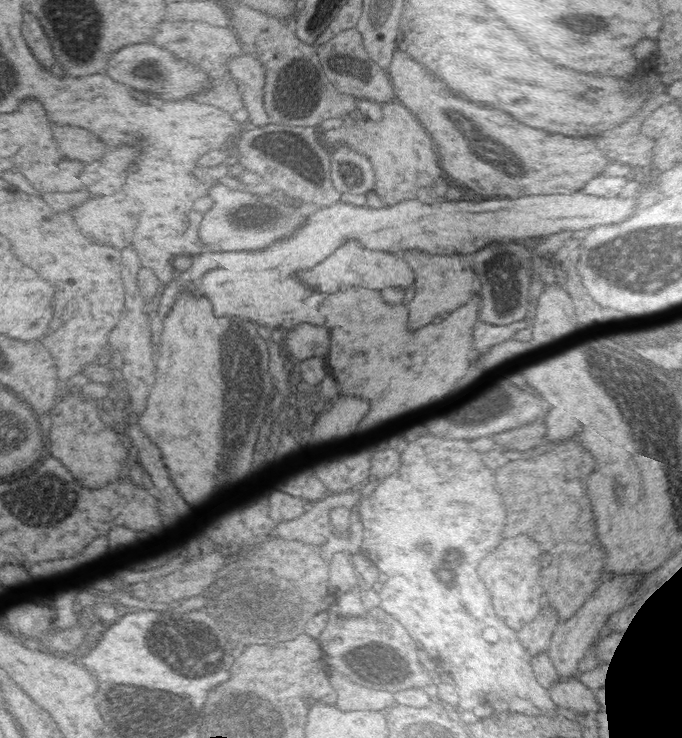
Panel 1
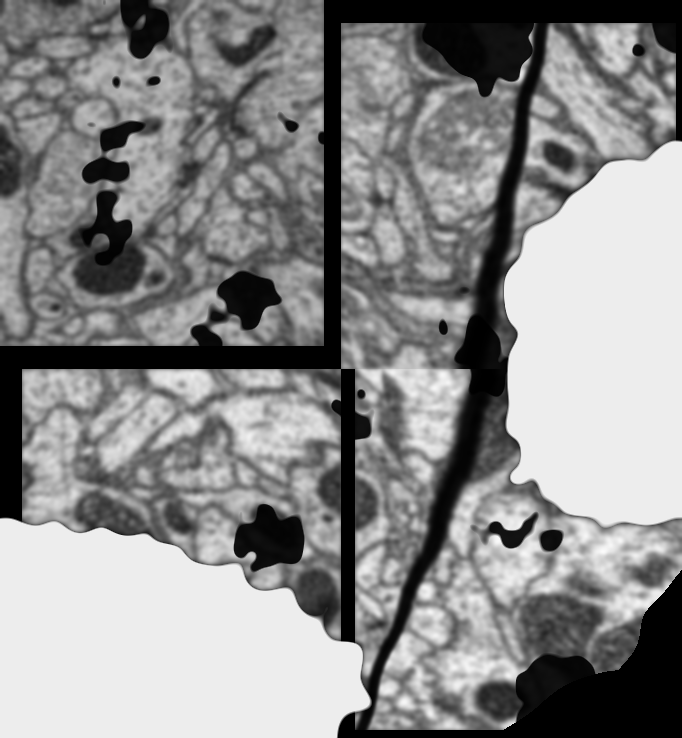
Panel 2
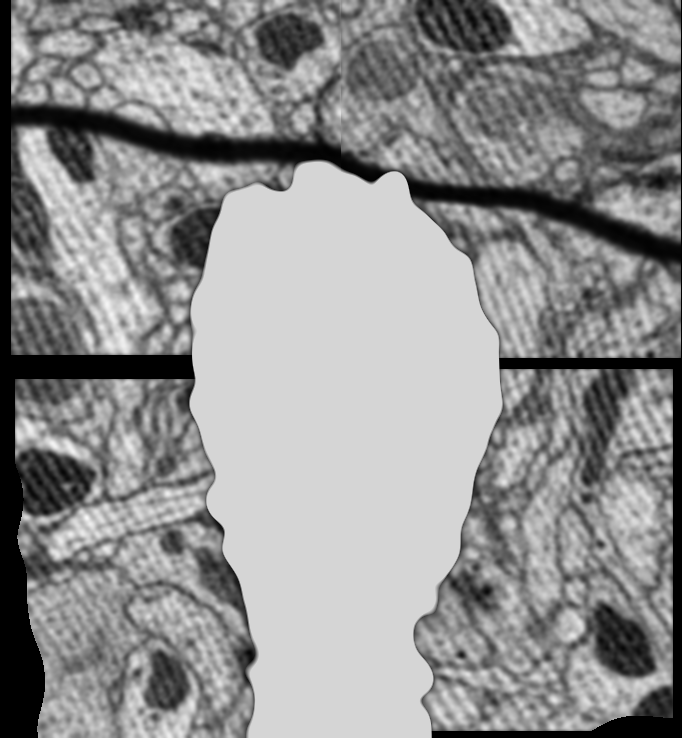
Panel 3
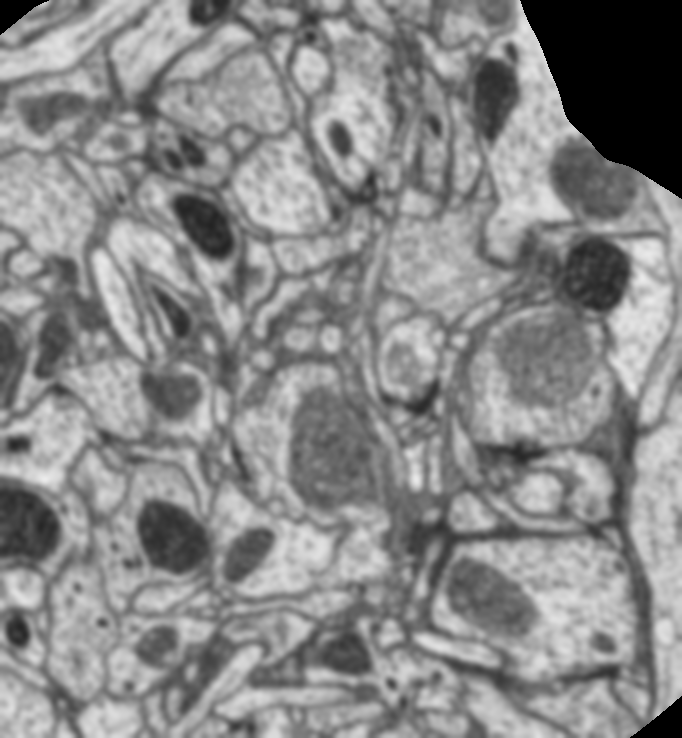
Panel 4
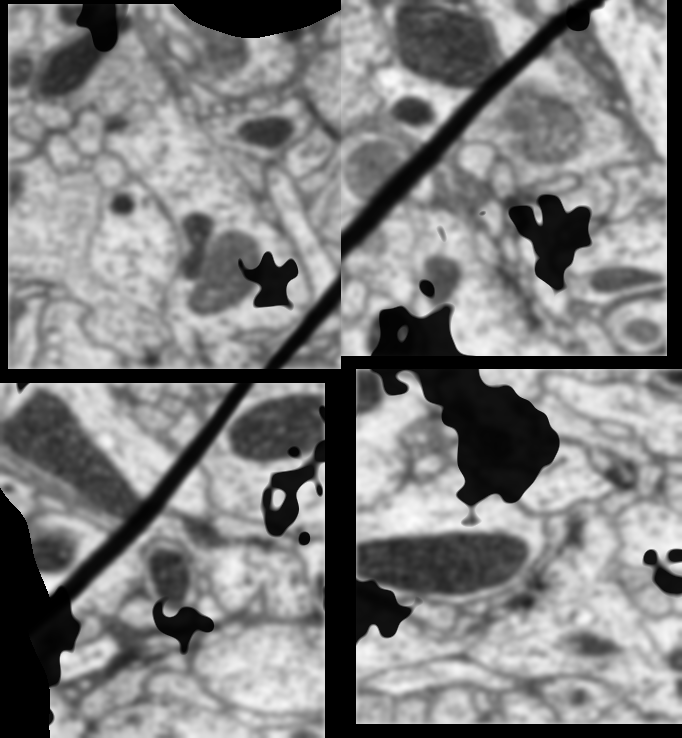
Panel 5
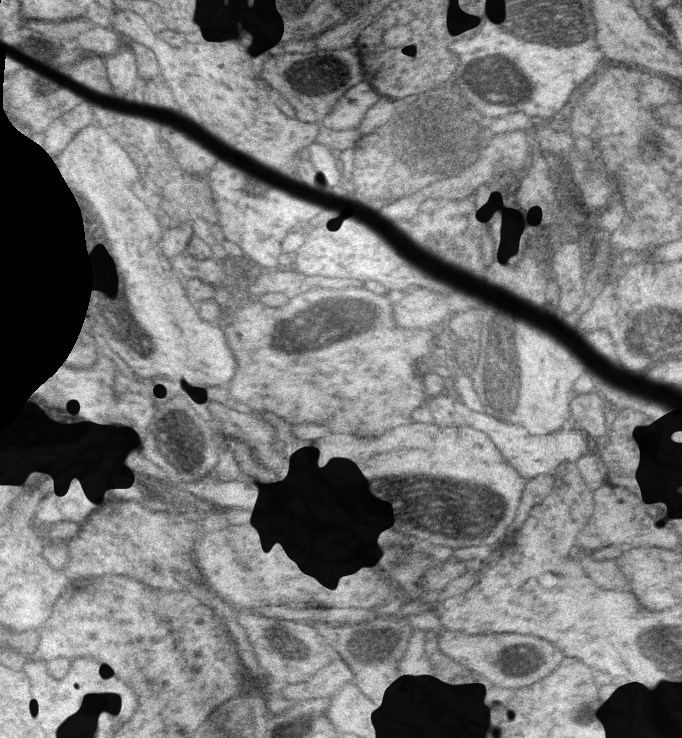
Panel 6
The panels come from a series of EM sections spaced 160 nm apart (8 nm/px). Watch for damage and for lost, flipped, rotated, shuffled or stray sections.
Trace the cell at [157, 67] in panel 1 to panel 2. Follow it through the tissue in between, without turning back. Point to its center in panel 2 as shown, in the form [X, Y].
[432, 622]

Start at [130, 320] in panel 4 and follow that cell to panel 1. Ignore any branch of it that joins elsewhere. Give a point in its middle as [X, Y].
[350, 263]

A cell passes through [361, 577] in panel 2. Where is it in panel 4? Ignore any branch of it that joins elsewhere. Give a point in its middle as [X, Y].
[264, 556]

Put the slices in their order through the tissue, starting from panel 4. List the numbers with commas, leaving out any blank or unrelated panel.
4, 2, 3, 1, 6, 5

